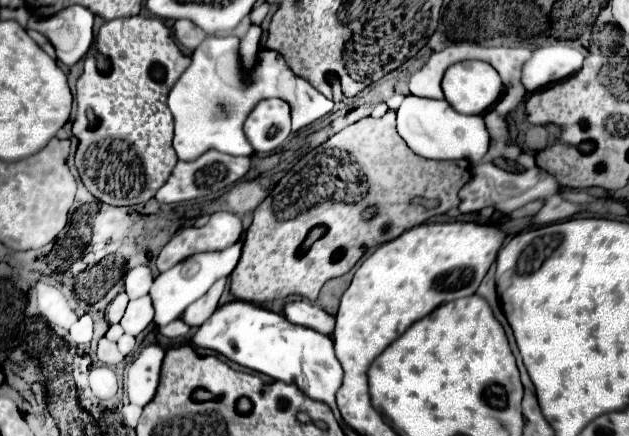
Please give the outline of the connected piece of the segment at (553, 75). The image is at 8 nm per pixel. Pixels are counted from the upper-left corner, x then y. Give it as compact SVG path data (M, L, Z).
M567 44L543 46L533 52L533 58L525 64L523 84L527 92L535 92L547 84L569 78L579 72L583 64L583 54Z

